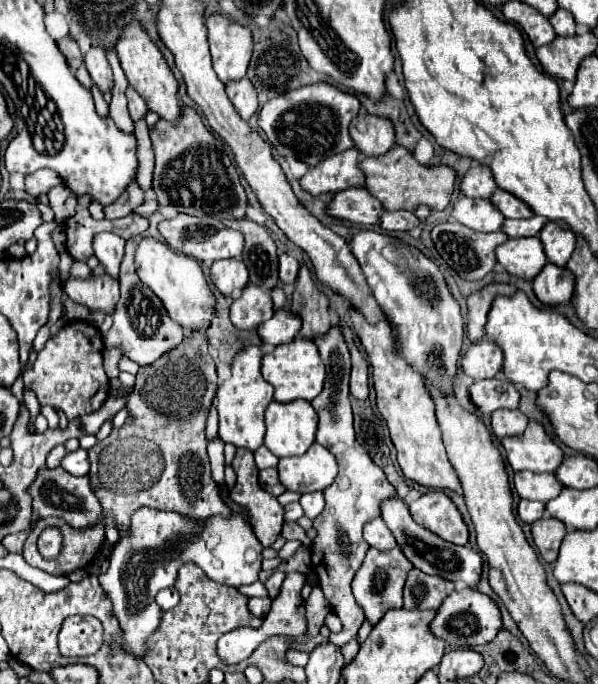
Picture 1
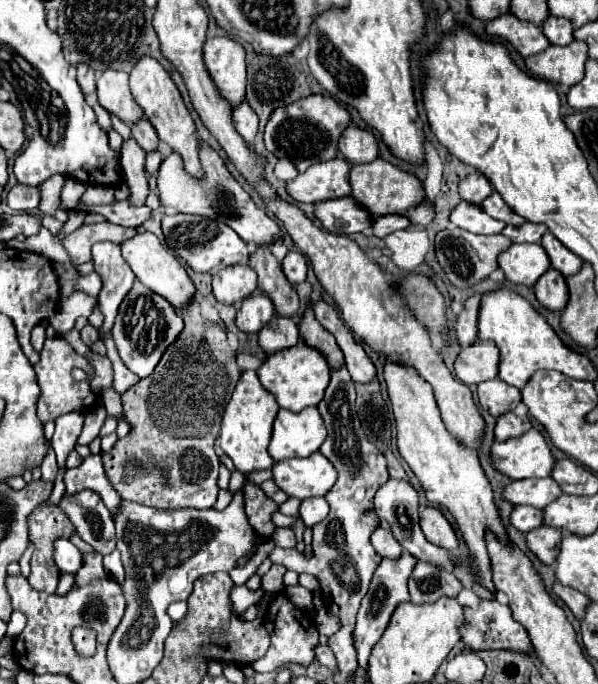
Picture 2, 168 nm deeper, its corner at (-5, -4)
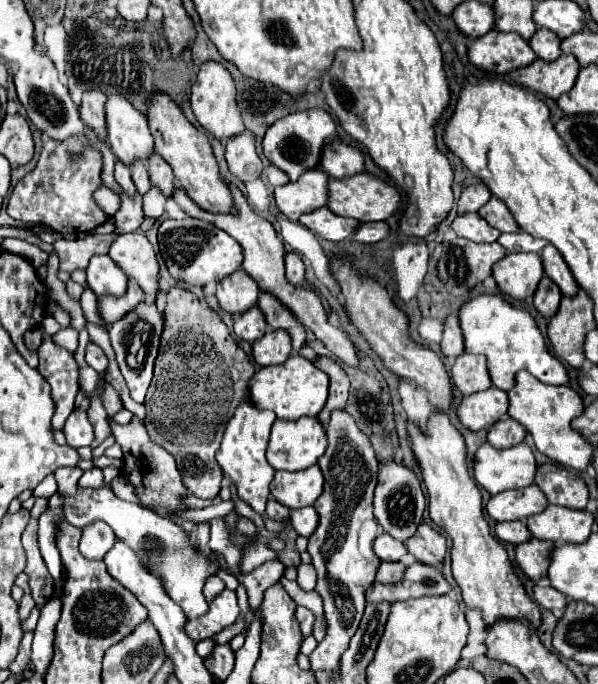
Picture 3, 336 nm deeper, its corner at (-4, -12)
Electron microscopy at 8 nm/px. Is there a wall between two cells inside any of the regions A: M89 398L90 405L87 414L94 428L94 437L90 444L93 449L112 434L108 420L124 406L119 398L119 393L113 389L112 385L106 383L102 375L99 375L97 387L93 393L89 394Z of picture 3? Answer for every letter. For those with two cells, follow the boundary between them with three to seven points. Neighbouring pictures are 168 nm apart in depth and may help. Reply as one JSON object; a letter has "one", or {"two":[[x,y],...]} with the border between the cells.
{"A":{"two":[[106,383],[101,393],[101,401],[104,410],[110,416]]}}

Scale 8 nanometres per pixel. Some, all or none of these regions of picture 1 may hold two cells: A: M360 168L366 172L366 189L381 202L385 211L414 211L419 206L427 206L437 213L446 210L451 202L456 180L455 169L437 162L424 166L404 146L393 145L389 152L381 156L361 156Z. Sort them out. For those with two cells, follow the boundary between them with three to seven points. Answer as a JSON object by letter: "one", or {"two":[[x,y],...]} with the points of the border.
{"A":"one"}

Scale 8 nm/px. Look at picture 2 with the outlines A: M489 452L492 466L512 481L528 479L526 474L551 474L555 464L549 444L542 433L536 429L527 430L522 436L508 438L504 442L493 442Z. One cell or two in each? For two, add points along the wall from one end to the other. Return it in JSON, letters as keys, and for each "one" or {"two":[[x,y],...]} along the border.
{"A":"one"}

